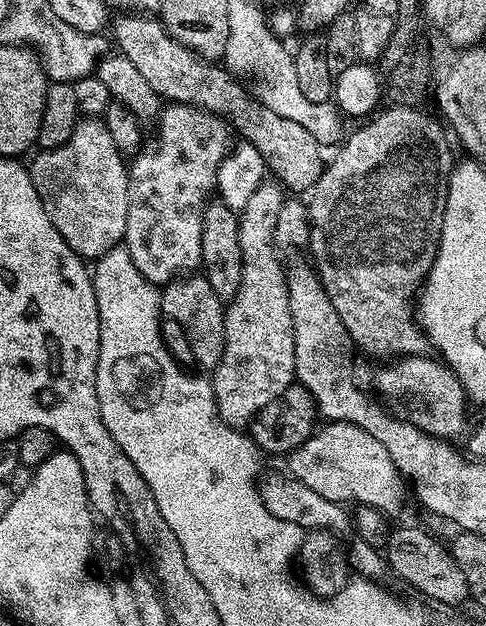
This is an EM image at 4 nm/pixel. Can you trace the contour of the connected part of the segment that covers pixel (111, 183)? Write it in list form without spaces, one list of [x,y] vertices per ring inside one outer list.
[[[98,117],[79,118],[64,145],[37,153],[28,170],[56,233],[84,261],[96,261],[108,249],[119,246],[125,240],[128,221],[128,163],[116,149],[105,122]]]

